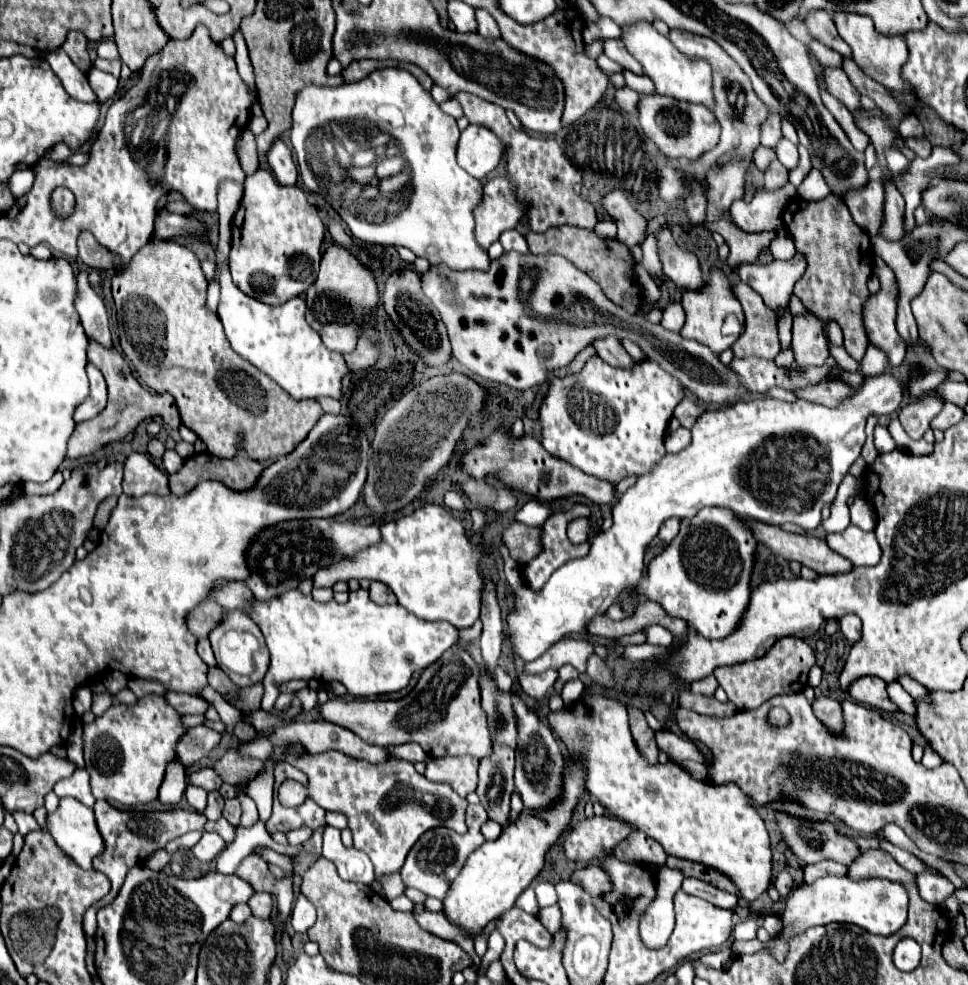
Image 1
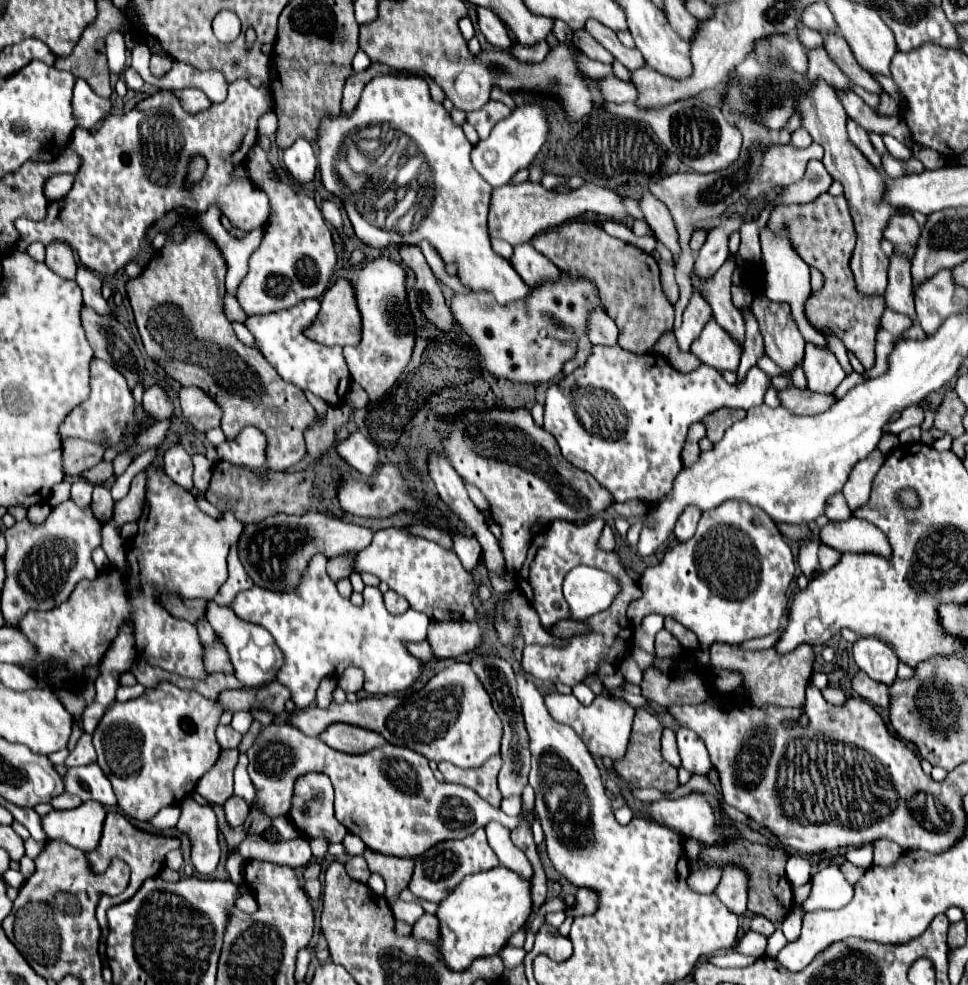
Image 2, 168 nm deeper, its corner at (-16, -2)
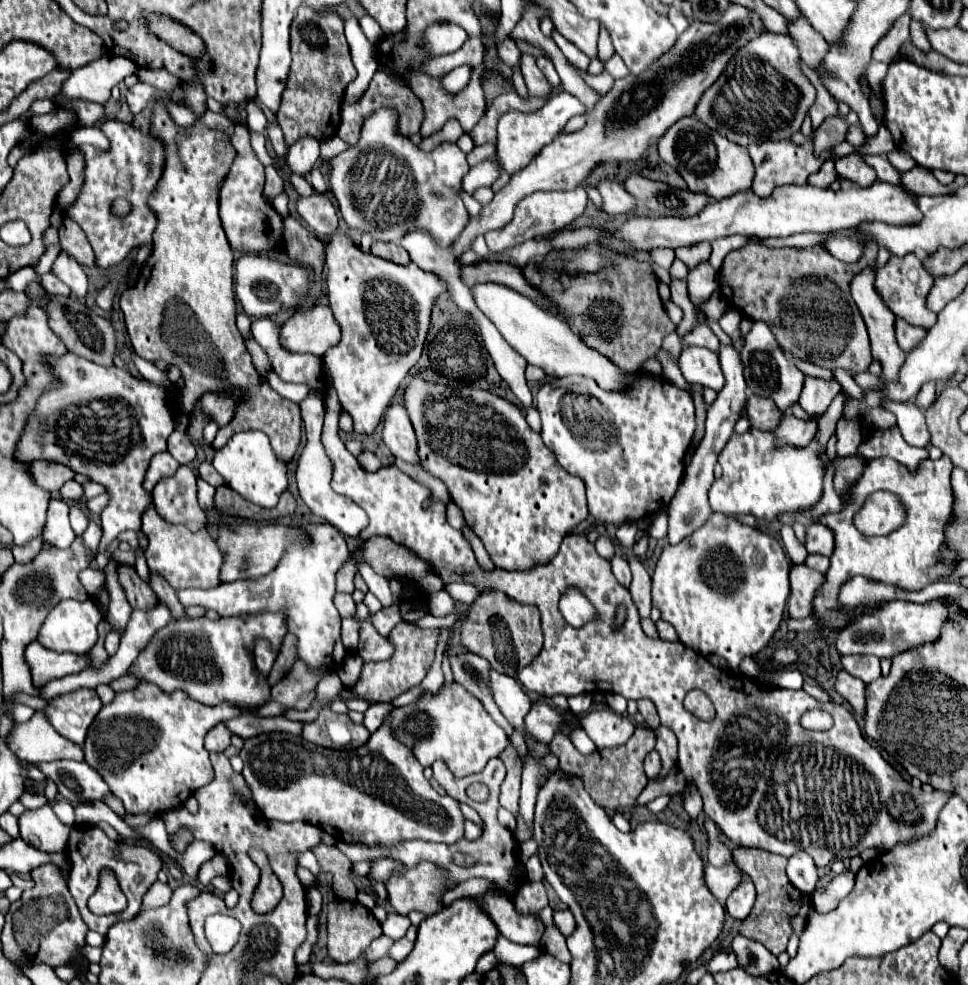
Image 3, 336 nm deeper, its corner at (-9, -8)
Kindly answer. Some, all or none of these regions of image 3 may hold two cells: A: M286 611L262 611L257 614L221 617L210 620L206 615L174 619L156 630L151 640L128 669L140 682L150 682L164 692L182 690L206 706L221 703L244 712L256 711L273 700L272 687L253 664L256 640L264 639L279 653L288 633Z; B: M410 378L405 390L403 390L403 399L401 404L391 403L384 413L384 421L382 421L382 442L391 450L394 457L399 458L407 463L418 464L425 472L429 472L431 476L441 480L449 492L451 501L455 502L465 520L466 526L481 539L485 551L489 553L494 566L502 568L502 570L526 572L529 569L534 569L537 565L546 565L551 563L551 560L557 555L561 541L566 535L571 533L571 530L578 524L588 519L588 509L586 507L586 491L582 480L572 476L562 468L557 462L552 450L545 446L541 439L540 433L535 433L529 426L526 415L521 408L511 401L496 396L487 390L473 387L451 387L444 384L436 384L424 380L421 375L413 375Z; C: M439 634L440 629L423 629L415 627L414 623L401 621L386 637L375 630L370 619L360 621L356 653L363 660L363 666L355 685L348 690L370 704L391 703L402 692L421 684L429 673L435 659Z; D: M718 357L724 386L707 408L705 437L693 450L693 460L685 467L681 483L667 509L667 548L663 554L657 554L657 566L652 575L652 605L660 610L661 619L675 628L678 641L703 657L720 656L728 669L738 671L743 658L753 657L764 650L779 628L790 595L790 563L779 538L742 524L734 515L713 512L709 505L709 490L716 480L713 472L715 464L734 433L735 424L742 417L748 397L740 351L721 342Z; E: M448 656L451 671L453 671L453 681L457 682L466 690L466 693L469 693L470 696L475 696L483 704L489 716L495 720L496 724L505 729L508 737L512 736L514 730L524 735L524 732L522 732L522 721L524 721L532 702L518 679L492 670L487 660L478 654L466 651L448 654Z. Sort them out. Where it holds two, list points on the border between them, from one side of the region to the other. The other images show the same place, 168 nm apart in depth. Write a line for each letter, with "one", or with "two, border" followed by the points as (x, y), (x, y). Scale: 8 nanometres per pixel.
A: one
B: two, border (402, 403), (416, 438), (418, 463)
C: two, border (388, 637), (387, 641), (392, 646), (392, 653), (386, 659), (371, 660), (363, 663)
D: two, border (713, 512), (703, 525), (681, 541), (676, 544), (667, 544)
E: two, border (490, 668), (488, 670), (488, 687), (492, 700), (514, 729)

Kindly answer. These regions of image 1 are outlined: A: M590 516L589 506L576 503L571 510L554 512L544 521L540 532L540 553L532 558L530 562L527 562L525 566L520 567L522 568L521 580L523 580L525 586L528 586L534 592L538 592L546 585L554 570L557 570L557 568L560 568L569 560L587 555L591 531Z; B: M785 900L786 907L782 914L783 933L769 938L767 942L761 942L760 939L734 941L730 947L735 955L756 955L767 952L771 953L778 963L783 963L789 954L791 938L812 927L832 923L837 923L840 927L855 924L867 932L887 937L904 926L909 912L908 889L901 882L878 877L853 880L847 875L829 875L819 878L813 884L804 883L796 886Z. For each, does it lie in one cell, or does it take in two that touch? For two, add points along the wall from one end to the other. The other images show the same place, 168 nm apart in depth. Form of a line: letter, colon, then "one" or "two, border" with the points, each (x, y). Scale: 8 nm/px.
A: two, border (588, 518), (583, 516), (576, 518), (566, 527), (567, 538), (573, 544), (588, 543)
B: one

